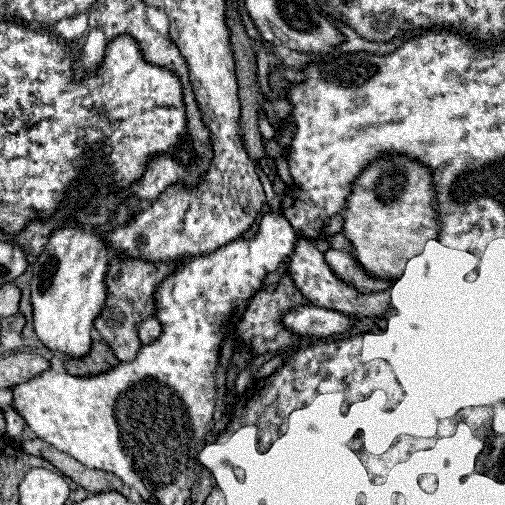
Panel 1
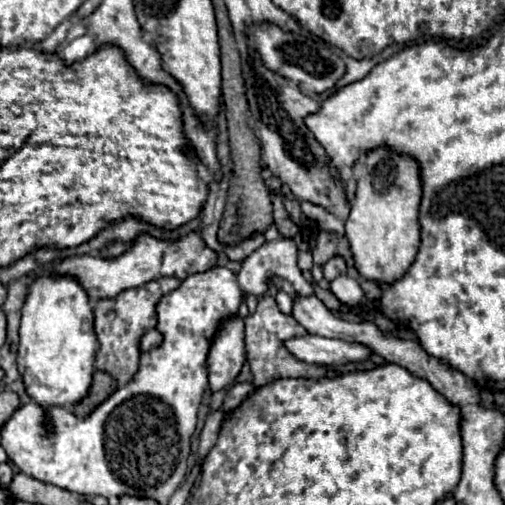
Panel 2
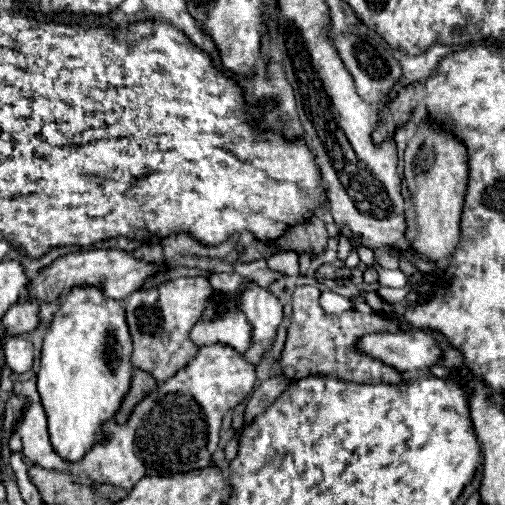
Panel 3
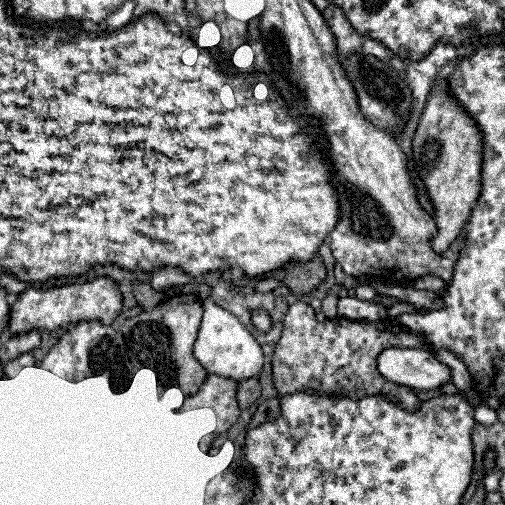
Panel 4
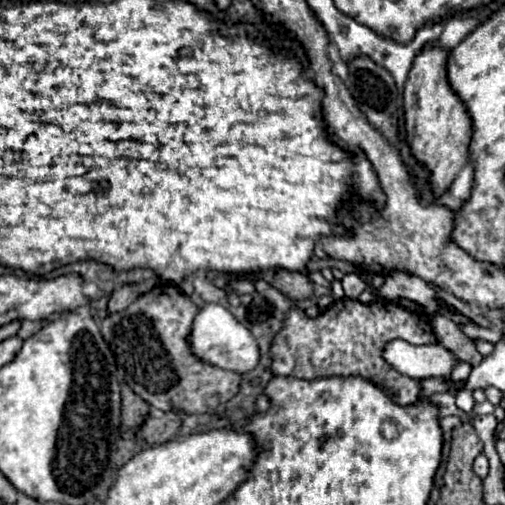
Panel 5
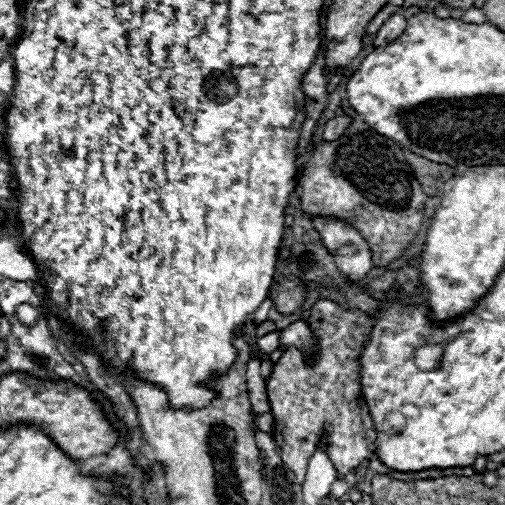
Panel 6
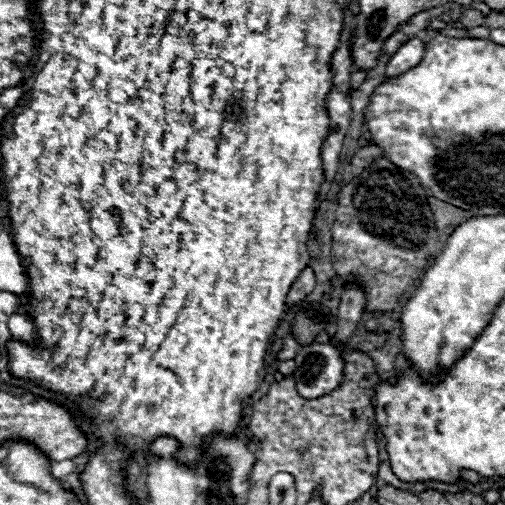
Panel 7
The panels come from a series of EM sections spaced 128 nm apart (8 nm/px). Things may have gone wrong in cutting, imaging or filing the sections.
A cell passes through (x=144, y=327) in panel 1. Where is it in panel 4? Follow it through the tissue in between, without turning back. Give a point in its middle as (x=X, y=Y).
(x=224, y=347)

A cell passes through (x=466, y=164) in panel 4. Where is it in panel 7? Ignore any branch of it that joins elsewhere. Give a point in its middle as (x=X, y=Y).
(x=2, y=413)

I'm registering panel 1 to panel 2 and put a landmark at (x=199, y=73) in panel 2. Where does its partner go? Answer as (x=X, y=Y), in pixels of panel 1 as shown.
(x=208, y=37)

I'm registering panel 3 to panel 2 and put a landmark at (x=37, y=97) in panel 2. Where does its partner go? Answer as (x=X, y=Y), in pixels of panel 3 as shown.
(x=87, y=83)

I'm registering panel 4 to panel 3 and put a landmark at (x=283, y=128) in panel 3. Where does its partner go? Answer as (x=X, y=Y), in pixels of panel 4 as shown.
(x=272, y=140)

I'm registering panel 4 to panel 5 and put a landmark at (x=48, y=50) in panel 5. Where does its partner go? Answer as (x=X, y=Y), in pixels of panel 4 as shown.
(x=67, y=66)

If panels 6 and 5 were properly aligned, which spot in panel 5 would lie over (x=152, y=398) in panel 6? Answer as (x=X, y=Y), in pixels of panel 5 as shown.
(x=407, y=187)

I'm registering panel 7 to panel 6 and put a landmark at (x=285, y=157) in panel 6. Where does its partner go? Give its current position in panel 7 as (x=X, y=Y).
(x=301, y=191)

